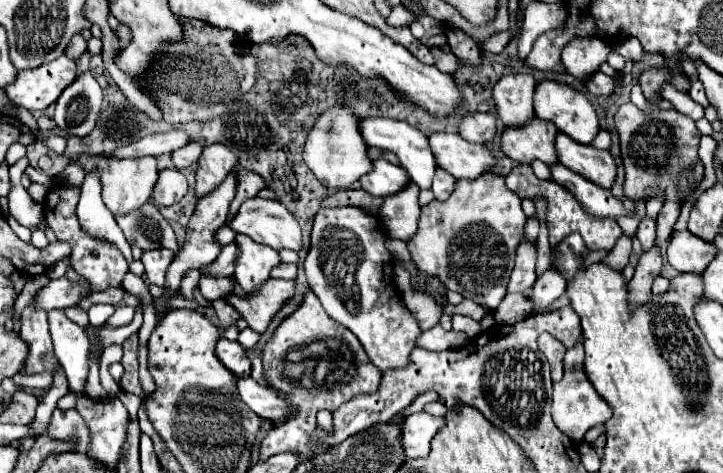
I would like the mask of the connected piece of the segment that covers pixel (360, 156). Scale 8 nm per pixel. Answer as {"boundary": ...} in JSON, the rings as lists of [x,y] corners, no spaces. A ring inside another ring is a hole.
{"boundary":[[[336,110],[334,116],[330,112],[320,114],[316,122],[316,130],[308,132],[304,144],[306,166],[326,188],[334,188],[334,190],[350,188],[354,182],[360,180],[360,176],[372,170],[372,160],[368,158],[368,144],[364,144],[364,138],[360,136],[358,128],[340,126],[342,124],[342,120],[338,120],[340,112],[342,110]]]}

